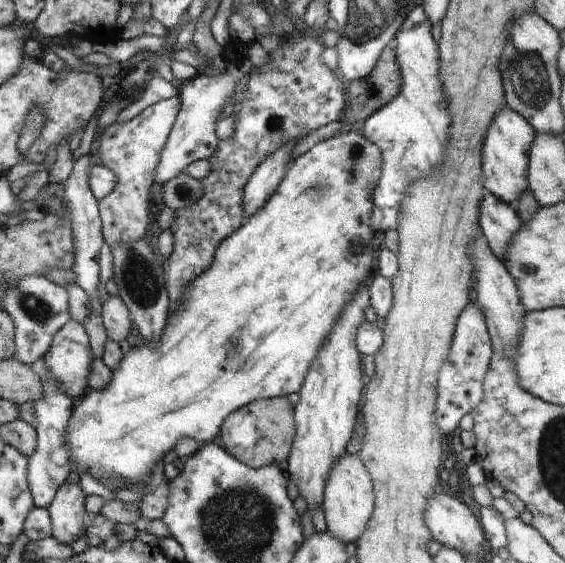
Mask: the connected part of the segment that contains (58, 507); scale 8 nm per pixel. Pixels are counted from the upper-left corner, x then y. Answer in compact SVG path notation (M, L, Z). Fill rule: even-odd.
M75 476L64 481L55 492L47 509L51 518L52 536L58 543L70 545L84 532L87 496Z

